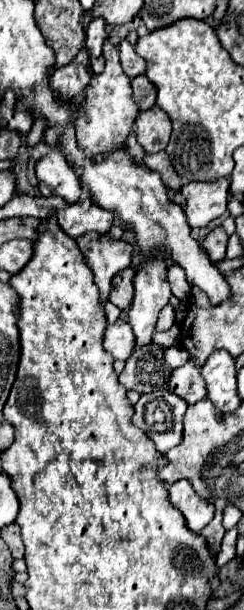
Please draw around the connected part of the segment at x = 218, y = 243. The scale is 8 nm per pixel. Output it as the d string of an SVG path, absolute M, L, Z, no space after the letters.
M221 226L213 228L205 238L203 238L203 246L209 252L209 258L219 262L221 258L225 258L225 248L227 248L227 234Z

